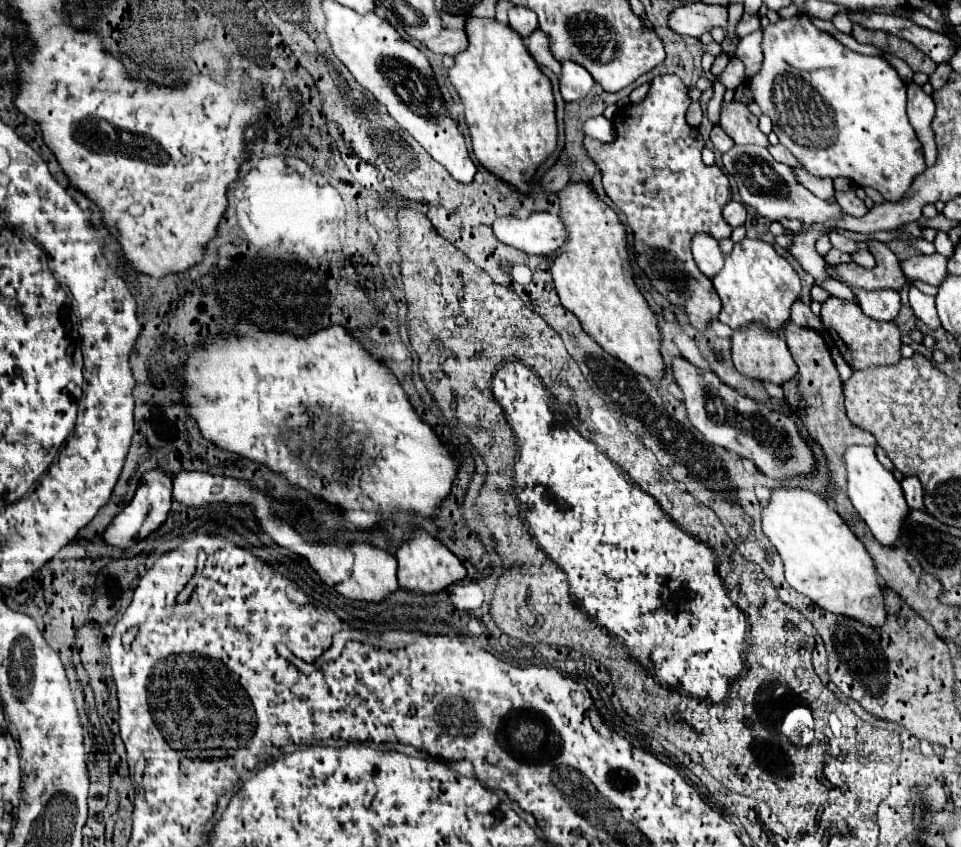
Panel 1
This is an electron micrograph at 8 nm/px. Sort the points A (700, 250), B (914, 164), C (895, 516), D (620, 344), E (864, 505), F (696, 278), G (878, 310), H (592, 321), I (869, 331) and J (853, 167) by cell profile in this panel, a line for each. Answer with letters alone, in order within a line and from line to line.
A
B J
C E
D H
F
G
I

